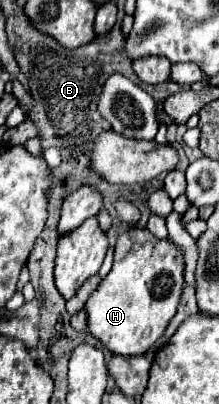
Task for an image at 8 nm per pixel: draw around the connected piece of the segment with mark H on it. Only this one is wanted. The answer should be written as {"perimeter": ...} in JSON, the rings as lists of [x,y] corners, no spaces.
{"perimeter":[[[132,228],[118,236],[114,266],[106,278],[102,278],[98,290],[86,302],[88,332],[98,338],[114,356],[134,358],[148,352],[148,348],[164,334],[168,322],[176,314],[180,294],[184,288],[184,254],[182,248],[170,240],[158,240],[154,234],[142,228]]]}

